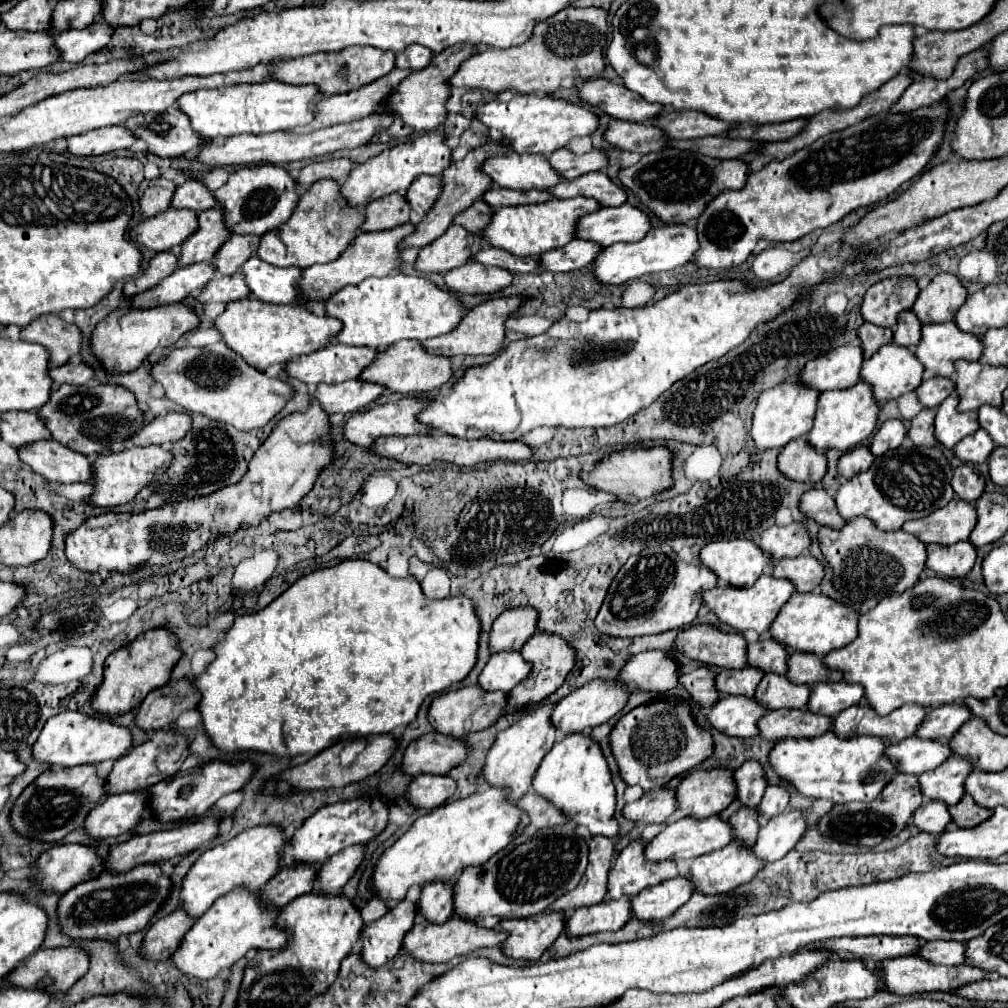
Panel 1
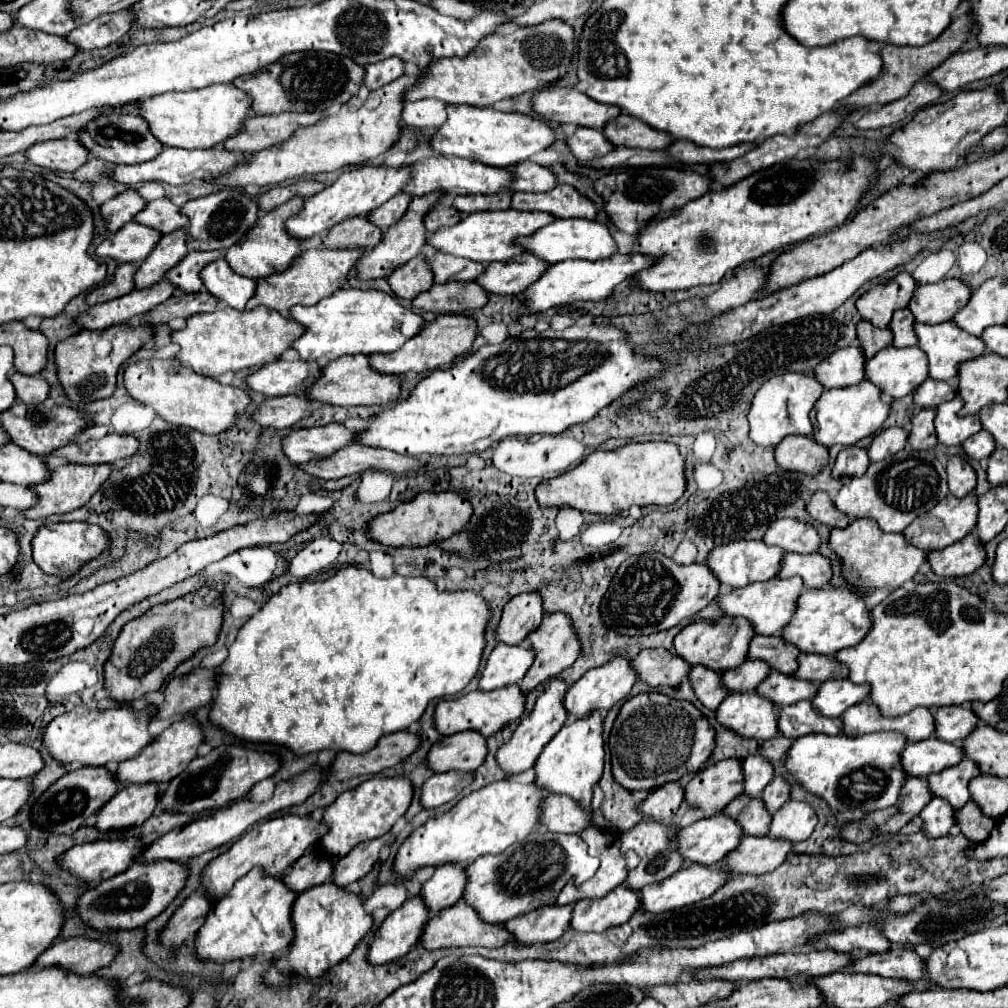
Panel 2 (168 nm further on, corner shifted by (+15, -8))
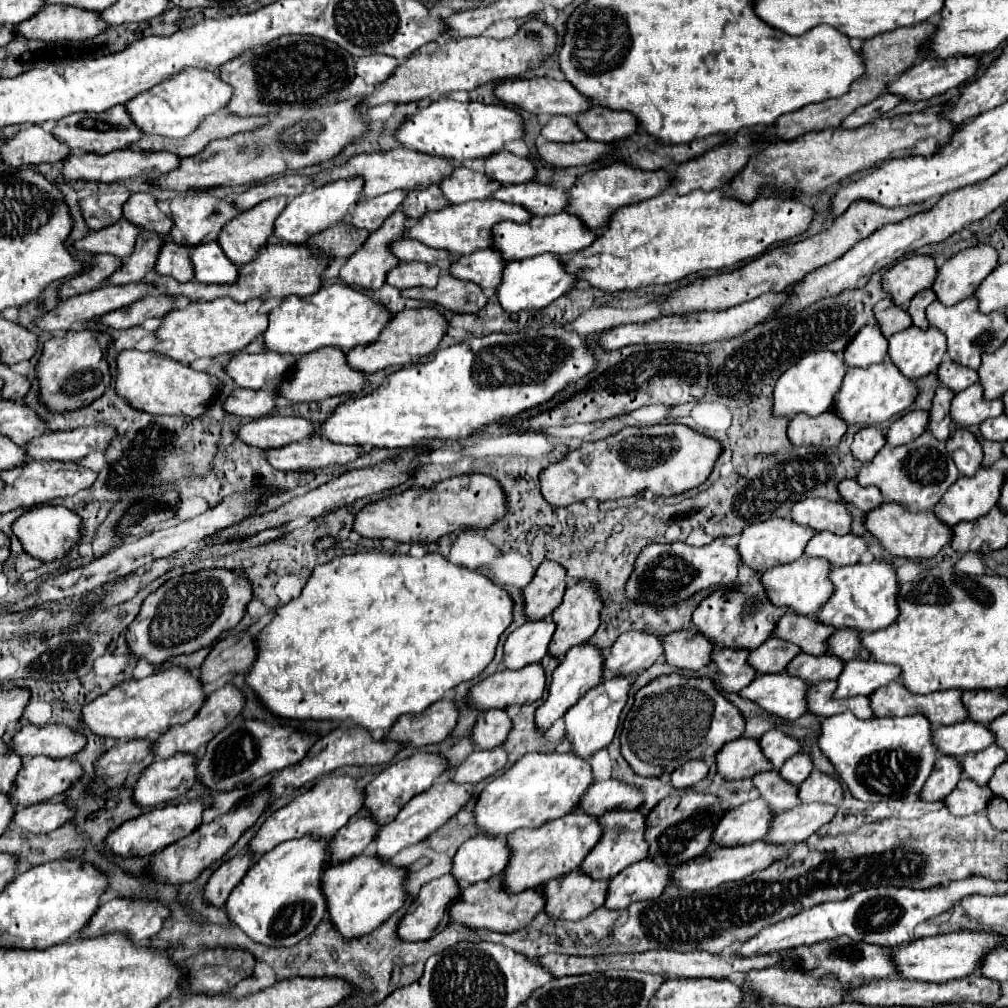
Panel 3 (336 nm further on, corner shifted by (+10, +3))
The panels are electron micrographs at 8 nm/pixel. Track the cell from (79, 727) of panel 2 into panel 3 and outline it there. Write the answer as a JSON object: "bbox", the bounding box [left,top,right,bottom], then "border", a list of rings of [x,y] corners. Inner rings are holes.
{"bbox":[82,667,206,739],"border":[[[168,667],[164,671],[152,673],[144,679],[128,679],[100,695],[82,709],[84,723],[100,737],[114,739],[140,739],[140,737],[158,737],[174,725],[182,725],[198,715],[200,707],[206,701],[202,681],[198,675],[192,675],[186,667]]]}

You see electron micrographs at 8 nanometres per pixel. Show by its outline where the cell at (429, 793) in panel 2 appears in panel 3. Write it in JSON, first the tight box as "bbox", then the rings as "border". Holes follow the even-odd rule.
{"bbox":[456,747,508,783],"border":[[[502,747],[490,751],[474,751],[456,767],[456,783],[478,783],[496,771],[500,771],[508,761],[508,753]]]}

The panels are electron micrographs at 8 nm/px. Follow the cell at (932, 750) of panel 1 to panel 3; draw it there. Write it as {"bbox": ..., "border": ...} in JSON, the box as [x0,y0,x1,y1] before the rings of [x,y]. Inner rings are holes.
{"bbox":[934,719,994,757],"border":[[[966,719],[962,723],[934,729],[934,743],[944,755],[964,757],[990,747],[994,743],[994,733],[986,725]]]}

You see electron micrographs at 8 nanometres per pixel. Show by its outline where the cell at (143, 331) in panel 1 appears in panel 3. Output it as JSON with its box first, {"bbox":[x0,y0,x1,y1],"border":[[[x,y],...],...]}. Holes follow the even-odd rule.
{"bbox":[36,331,110,413],"border":[[[68,331],[62,337],[52,337],[46,341],[36,363],[40,403],[48,407],[50,413],[68,413],[98,399],[110,383],[110,369],[106,363],[108,345],[110,337],[94,331]]]}

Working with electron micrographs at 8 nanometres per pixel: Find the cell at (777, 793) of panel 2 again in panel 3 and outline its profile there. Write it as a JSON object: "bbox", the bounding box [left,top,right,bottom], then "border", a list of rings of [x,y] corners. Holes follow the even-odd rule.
{"bbox":[780,751,814,785],"border":[[[800,751],[800,753],[792,755],[790,759],[786,759],[786,763],[780,769],[780,775],[790,783],[800,785],[812,773],[812,769],[814,769],[812,757],[806,751]]]}

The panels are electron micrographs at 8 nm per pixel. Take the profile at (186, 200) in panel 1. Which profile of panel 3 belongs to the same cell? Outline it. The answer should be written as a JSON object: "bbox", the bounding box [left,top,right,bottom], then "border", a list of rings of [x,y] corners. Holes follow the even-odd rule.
{"bbox":[122,193,170,237],"border":[[[150,193],[130,195],[130,199],[122,205],[122,215],[126,221],[146,231],[154,231],[164,237],[170,233],[170,217],[158,209],[156,199],[152,199]]]}

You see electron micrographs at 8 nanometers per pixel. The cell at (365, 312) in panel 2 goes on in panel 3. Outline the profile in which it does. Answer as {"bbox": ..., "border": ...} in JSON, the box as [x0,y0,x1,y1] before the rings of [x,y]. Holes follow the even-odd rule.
{"bbox":[264,283,390,359],"border":[[[334,283],[322,287],[310,297],[286,297],[274,311],[270,311],[268,319],[270,325],[264,333],[264,347],[268,351],[294,355],[298,359],[322,347],[338,347],[348,351],[356,345],[374,343],[382,331],[382,325],[390,319],[390,313],[376,305],[368,295],[344,283]]]}

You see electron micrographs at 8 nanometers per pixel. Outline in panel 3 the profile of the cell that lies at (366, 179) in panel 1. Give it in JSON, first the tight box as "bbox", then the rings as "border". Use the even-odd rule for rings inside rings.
{"bbox":[272,179,362,245],"border":[[[342,179],[322,187],[314,187],[310,193],[302,193],[288,201],[288,205],[284,207],[284,211],[278,215],[274,223],[272,237],[290,245],[304,245],[308,237],[342,221],[358,203],[360,193],[362,193],[362,183],[358,183],[358,179]]]}

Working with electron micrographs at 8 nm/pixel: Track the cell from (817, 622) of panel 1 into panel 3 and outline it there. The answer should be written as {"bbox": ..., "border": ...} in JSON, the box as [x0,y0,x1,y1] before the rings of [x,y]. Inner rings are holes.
{"bbox":[816,561,900,631],"border":[[[870,561],[870,563],[856,563],[848,567],[836,567],[832,571],[832,583],[836,587],[834,595],[828,599],[828,603],[822,607],[822,611],[816,615],[818,621],[826,625],[834,625],[836,629],[842,627],[854,627],[864,631],[870,629],[884,629],[892,625],[898,617],[898,589],[900,583],[896,579],[896,567],[888,561]]]}

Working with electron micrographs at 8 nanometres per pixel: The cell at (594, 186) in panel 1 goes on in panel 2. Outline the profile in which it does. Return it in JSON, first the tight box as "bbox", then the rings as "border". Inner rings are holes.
{"bbox":[513,184,597,220],"border":[[[559,184],[551,192],[543,192],[543,194],[515,192],[513,208],[541,210],[541,212],[549,212],[557,218],[587,218],[587,220],[597,218],[595,202],[567,184]]]}

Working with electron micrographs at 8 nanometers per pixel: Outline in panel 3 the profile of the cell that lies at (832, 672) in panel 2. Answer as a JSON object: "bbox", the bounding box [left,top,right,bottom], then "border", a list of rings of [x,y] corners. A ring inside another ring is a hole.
{"bbox":[828,629,868,661],"border":[[[838,629],[828,643],[828,653],[840,657],[842,661],[850,661],[850,659],[864,659],[868,655],[868,651],[862,647],[860,643],[860,631],[858,629]]]}

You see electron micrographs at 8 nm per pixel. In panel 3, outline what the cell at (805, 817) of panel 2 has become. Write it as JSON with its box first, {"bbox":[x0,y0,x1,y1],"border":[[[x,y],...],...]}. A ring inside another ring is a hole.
{"bbox":[798,769,842,803],"border":[[[818,769],[810,773],[810,777],[800,785],[798,797],[804,803],[840,803],[842,801],[842,785],[832,775],[826,775]]]}

